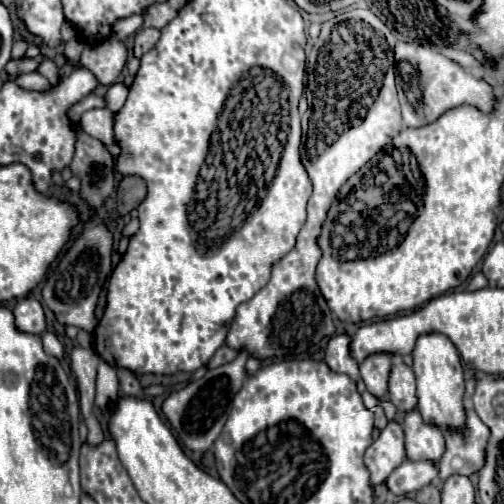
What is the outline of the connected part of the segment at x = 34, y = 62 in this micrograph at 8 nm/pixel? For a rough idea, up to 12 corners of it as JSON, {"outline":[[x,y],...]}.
{"outline":[[43,54],[35,58],[11,58],[7,74],[17,76],[33,72],[45,60]]}

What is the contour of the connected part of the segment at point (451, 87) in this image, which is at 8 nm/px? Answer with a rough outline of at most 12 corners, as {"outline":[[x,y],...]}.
{"outline":[[399,42],[403,122],[423,126],[473,104],[491,112],[495,90],[433,46]]}

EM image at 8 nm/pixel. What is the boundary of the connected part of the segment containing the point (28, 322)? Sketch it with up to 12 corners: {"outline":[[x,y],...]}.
{"outline":[[21,298],[15,324],[23,332],[43,334],[45,314],[39,300]]}

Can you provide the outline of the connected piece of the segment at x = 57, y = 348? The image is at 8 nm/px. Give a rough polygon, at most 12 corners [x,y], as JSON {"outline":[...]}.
{"outline":[[45,332],[41,336],[45,352],[63,356],[63,346],[55,334]]}

